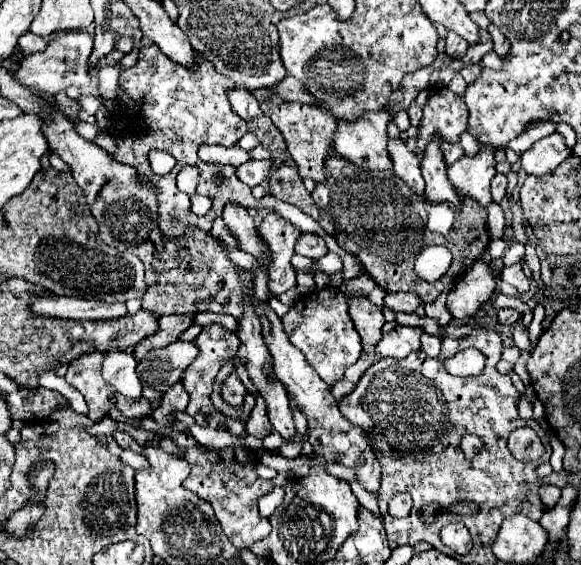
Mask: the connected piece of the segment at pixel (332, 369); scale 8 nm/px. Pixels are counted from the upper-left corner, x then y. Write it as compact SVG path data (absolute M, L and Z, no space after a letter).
M321 288L313 294L301 296L297 304L281 318L283 330L289 342L303 352L307 362L319 372L319 376L331 386L331 382L341 380L343 372L359 360L361 338L353 326L347 310L347 296L339 288Z

